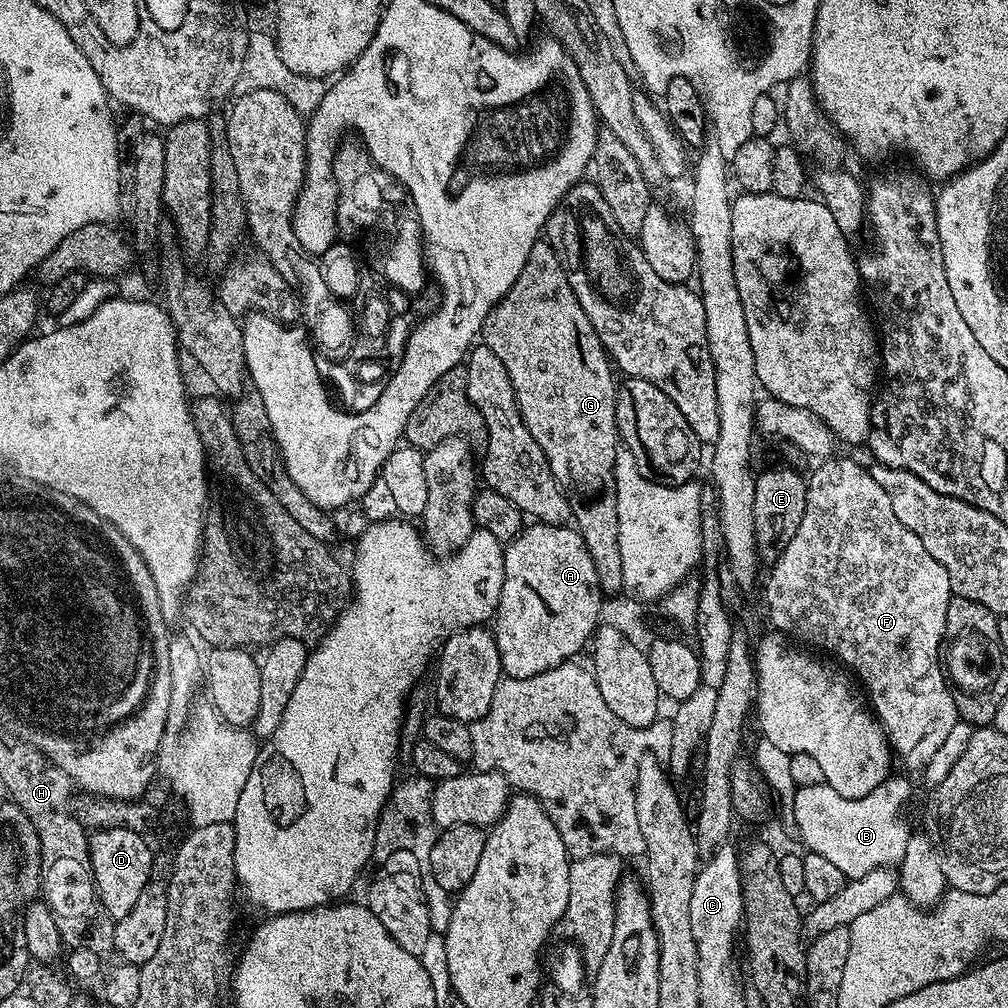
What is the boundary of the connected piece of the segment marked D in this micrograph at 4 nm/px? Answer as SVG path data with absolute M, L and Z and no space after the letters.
M106 829L93 831L88 838L88 861L92 864L93 878L96 880L97 894L106 910L117 921L126 918L134 910L134 902L142 890L153 879L153 845L148 845L143 835L126 829Z

